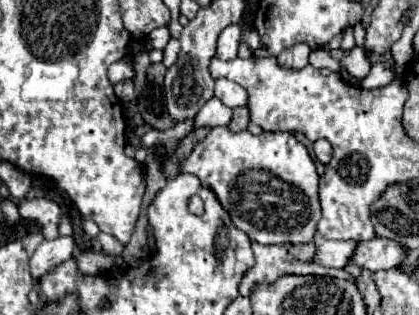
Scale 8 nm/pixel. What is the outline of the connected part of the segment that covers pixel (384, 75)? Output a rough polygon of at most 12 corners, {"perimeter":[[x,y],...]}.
{"perimeter":[[374,64],[360,86],[372,90],[394,80],[388,64]]}

